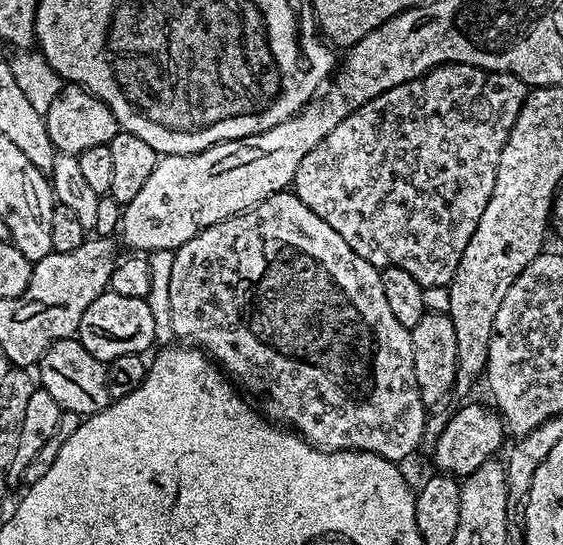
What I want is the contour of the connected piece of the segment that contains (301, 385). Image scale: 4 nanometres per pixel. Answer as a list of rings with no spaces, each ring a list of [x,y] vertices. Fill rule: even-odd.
[[[295,193],[270,194],[243,213],[234,214],[231,218],[225,218],[199,230],[197,236],[181,244],[179,249],[174,251],[174,255],[173,273],[169,276],[170,333],[179,337],[176,339],[186,340],[202,348],[224,371],[236,370],[253,393],[267,393],[272,408],[284,418],[282,421],[298,431],[312,447],[321,450],[355,450],[365,454],[376,454],[389,462],[399,464],[402,463],[402,458],[409,457],[418,448],[419,442],[424,441],[423,433],[427,427],[428,411],[419,396],[413,372],[411,331],[398,323],[385,301],[384,280],[380,267],[369,264],[369,260],[357,256],[357,252],[353,252],[353,248],[349,248],[349,244],[345,244],[345,240],[341,240],[341,236],[337,236],[337,232],[333,232],[333,228],[329,228],[329,224],[325,224],[321,216],[314,214]]]

